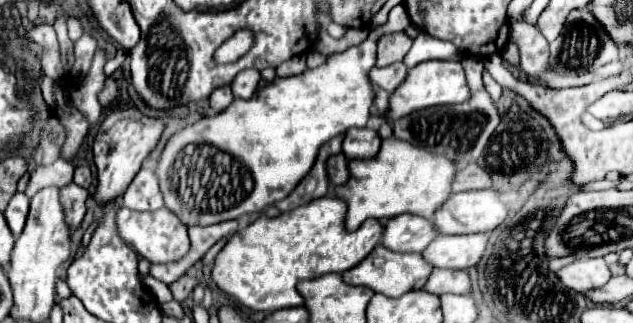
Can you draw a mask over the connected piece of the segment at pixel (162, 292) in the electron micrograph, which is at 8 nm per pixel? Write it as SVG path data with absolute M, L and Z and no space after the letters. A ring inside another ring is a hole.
M148 276L146 280L142 280L148 288L150 288L150 292L156 296L156 300L160 302L160 304L166 304L166 302L172 302L174 298L172 298L172 292L170 292L170 288L164 284L164 282L158 282L158 280L154 280L152 276Z

